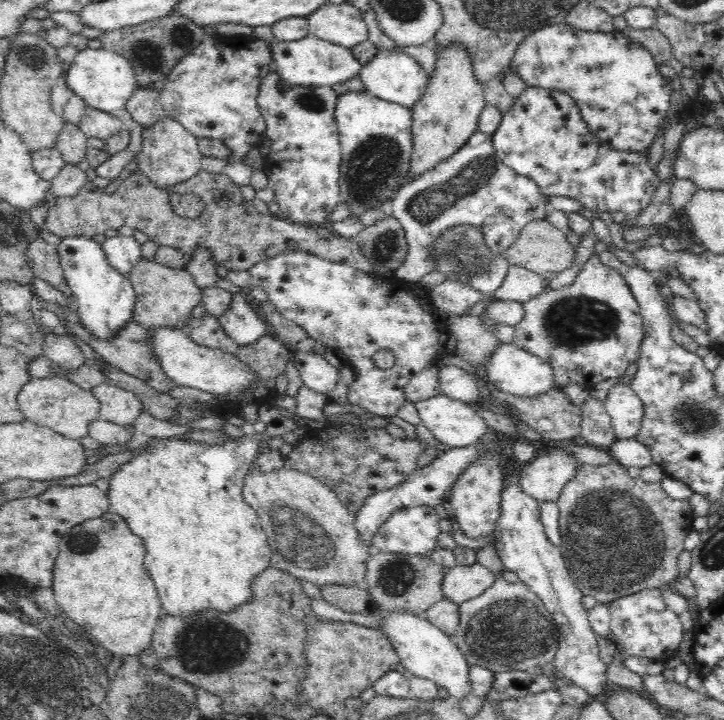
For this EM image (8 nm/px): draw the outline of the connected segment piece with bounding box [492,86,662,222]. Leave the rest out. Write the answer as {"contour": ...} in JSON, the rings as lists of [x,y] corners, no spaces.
{"contour":[[[528,86],[518,98],[516,104],[502,116],[498,130],[492,134],[494,152],[498,160],[510,166],[516,174],[532,178],[544,196],[570,196],[584,202],[586,208],[602,214],[610,210],[612,214],[622,210],[624,220],[632,220],[650,206],[648,202],[654,196],[654,190],[662,184],[658,174],[648,164],[646,154],[632,150],[614,150],[606,142],[600,142],[596,134],[586,126],[578,104],[562,90],[544,90],[536,86]]]}

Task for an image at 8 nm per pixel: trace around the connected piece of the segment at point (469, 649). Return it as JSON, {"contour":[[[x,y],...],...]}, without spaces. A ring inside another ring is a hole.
{"contour":[[[502,578],[478,598],[460,604],[460,628],[454,640],[470,666],[482,666],[492,672],[528,672],[536,664],[552,662],[558,650],[558,630],[544,602],[526,584],[508,584]]]}

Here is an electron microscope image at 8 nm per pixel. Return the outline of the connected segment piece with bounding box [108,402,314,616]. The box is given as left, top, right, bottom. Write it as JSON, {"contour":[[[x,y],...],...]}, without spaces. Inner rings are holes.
{"contour":[[[264,404],[262,408],[258,408],[258,418],[266,424],[266,430],[264,432],[242,432],[240,438],[234,438],[232,442],[228,444],[206,444],[206,442],[194,442],[194,440],[186,440],[182,436],[172,436],[172,438],[150,438],[150,442],[146,442],[144,446],[140,446],[140,450],[128,460],[124,462],[114,474],[112,474],[112,480],[108,482],[108,498],[110,498],[110,510],[114,514],[120,514],[128,528],[138,534],[144,544],[146,544],[146,558],[144,558],[144,566],[148,568],[148,572],[152,572],[152,578],[156,582],[156,588],[158,588],[158,596],[160,596],[160,602],[162,602],[162,608],[170,614],[176,614],[176,616],[186,616],[190,612],[200,612],[204,608],[214,608],[214,610],[220,610],[220,612],[228,612],[228,610],[234,610],[246,602],[250,602],[252,598],[252,580],[256,578],[256,574],[262,574],[268,566],[270,566],[270,558],[272,558],[272,552],[270,552],[270,544],[268,544],[268,534],[266,530],[262,528],[262,520],[258,516],[258,512],[244,502],[244,496],[242,496],[242,490],[244,490],[244,480],[246,476],[256,468],[256,458],[260,456],[262,452],[262,444],[268,444],[272,438],[282,438],[284,434],[290,434],[294,430],[310,430],[310,424],[314,424],[314,420],[308,420],[308,418],[284,418],[280,414],[280,410],[276,408],[276,404]]]}

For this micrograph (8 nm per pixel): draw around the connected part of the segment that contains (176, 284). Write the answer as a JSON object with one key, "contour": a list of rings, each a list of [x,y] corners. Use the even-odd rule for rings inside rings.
{"contour":[[[156,260],[138,262],[128,274],[128,278],[132,280],[132,288],[136,292],[132,320],[142,324],[146,330],[160,328],[160,326],[184,328],[190,322],[190,312],[202,300],[202,288],[196,284],[196,278],[192,274],[188,274],[186,270],[164,266]]]}

